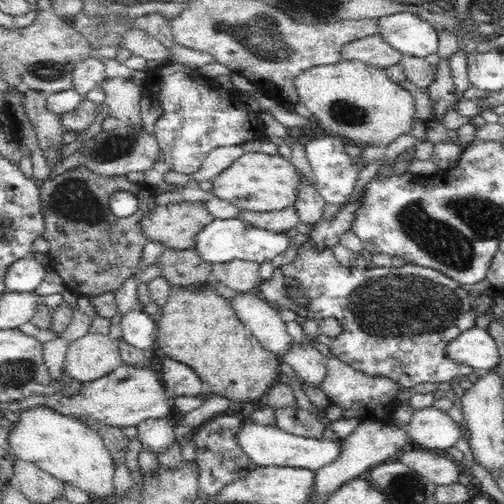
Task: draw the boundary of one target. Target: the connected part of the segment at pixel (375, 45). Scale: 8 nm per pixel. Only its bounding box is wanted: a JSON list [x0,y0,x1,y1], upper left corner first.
[341,35,403,69]

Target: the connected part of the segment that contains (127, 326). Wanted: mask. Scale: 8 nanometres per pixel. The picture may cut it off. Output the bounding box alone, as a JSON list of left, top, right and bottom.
[120,309,156,350]

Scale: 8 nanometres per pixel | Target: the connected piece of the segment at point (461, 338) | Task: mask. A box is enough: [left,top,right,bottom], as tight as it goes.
[445,327,499,373]

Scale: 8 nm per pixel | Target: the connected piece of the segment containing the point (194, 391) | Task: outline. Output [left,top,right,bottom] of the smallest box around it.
[162,357,208,397]

